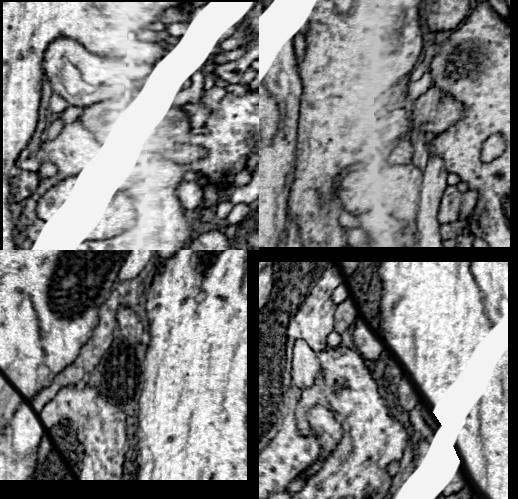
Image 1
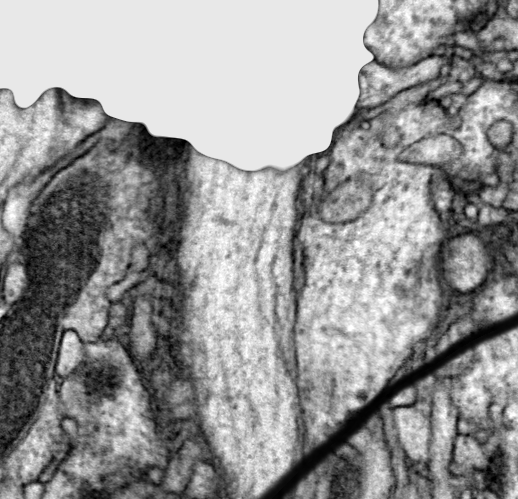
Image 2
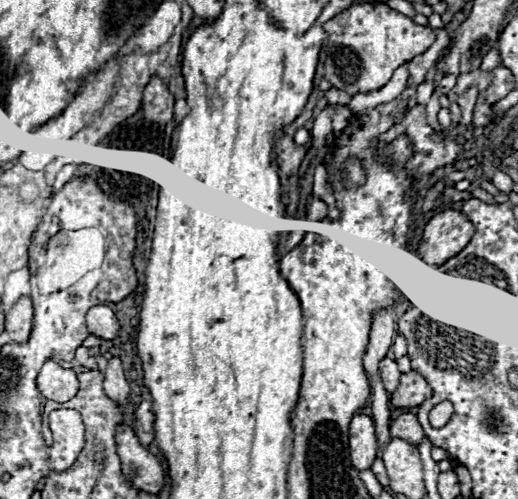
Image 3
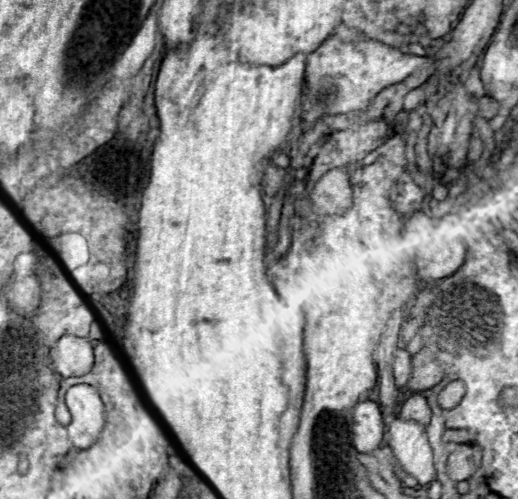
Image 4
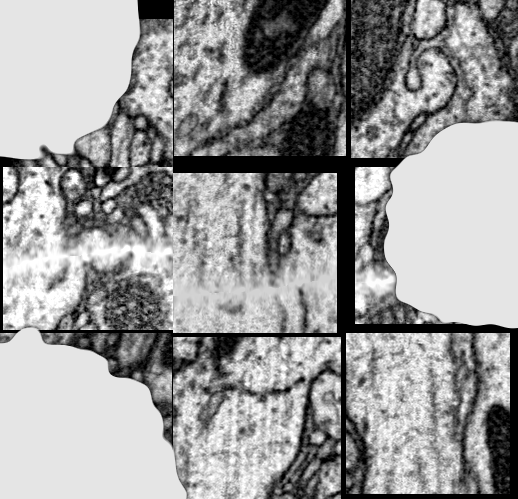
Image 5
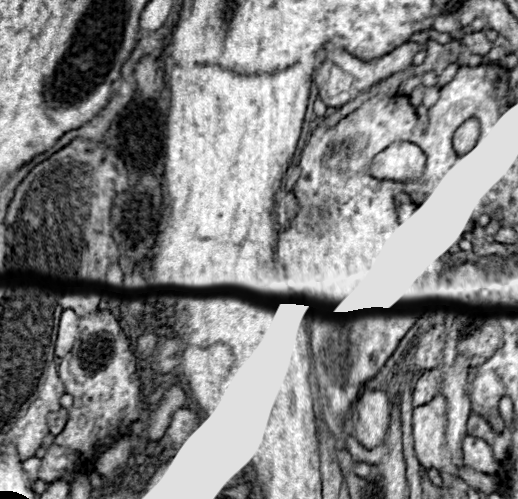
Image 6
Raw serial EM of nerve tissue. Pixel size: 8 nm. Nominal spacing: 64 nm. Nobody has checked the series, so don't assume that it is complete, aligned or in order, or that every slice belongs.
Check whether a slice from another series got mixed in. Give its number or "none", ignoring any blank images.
none

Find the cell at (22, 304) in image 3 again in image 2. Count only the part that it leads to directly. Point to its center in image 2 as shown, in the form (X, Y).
(15, 283)

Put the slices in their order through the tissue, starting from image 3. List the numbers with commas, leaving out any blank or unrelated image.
3, 4, 5, 1, 2, 6

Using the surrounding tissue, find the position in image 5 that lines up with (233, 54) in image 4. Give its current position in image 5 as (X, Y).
(238, 377)

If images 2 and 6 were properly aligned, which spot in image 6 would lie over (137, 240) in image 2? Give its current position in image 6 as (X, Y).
(112, 261)

